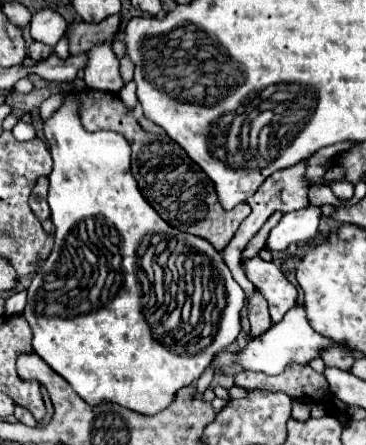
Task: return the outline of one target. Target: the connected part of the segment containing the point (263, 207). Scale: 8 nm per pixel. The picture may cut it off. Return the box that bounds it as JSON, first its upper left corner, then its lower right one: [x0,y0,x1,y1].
[223,162,309,300]

